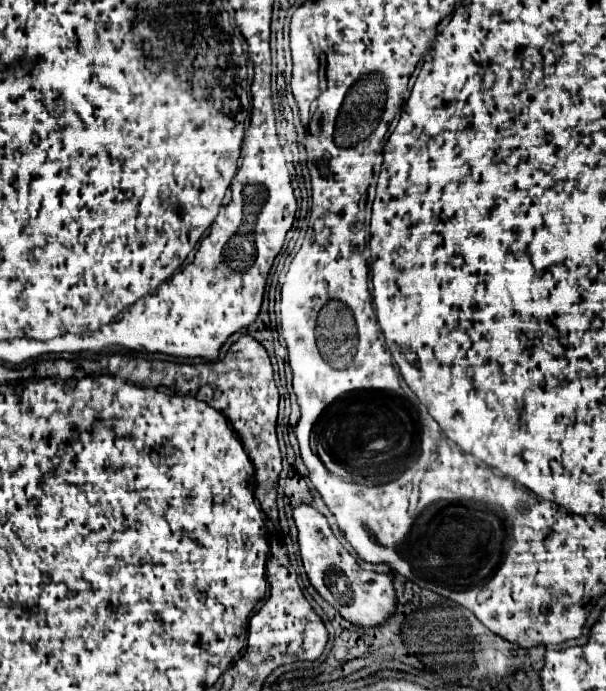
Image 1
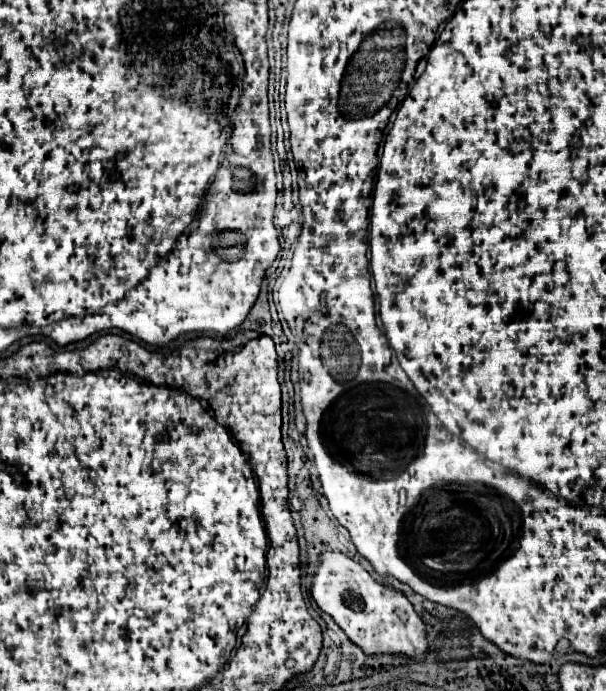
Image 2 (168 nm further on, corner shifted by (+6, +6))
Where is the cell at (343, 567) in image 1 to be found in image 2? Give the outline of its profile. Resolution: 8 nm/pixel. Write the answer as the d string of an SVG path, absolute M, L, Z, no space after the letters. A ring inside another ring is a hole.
M331 550L323 552L311 592L317 606L329 614L347 634L347 638L367 656L391 654L413 660L423 660L427 656L427 628L419 614L413 610L411 602L401 592L375 582L371 574L349 556Z

